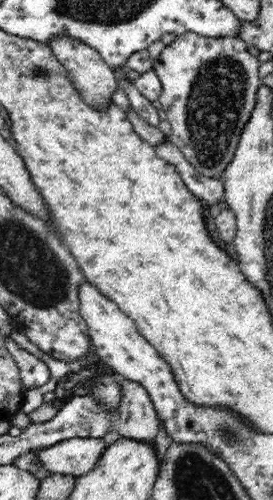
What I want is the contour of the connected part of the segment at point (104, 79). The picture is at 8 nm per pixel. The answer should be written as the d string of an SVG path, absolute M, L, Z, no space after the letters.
M69 35L55 36L47 42L47 45L68 70L75 89L79 89L87 105L105 108L105 105L112 102L112 95L118 90L117 79L115 79L111 66L104 61L97 50L91 48L86 42L81 42L78 38L69 37Z

